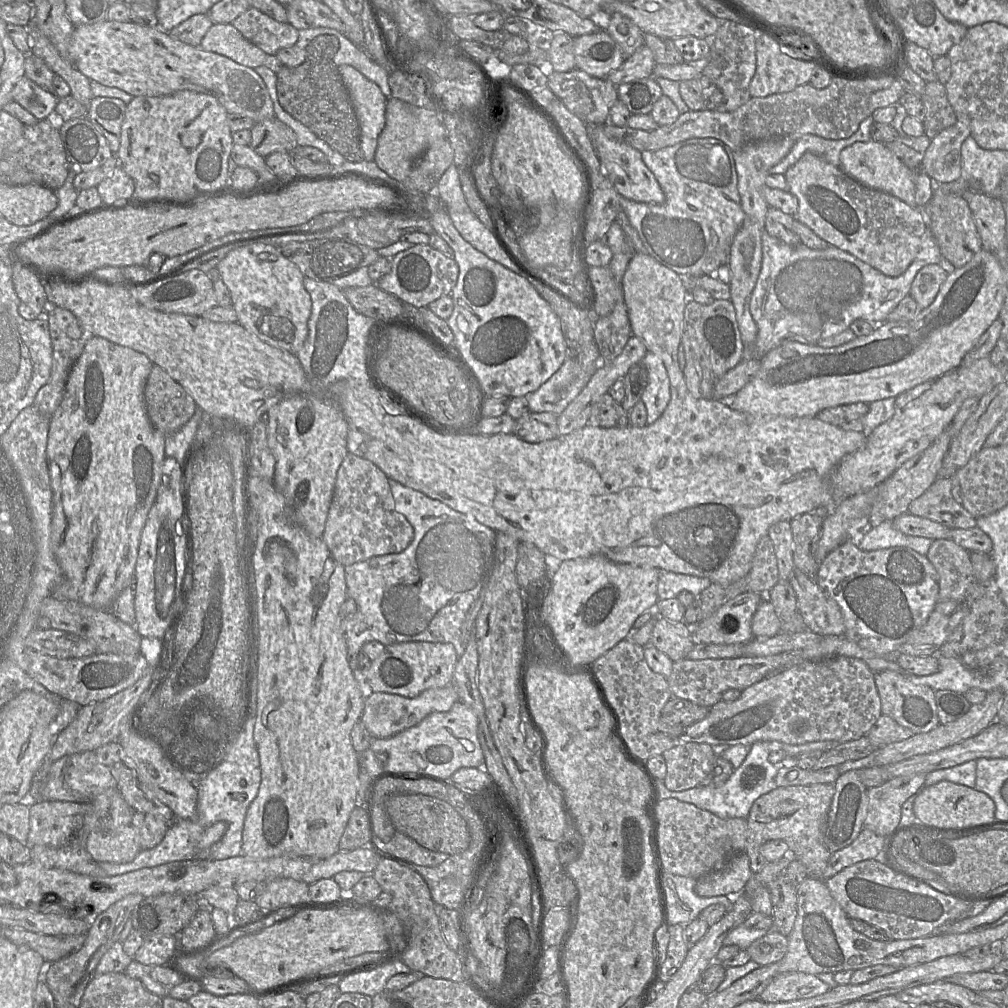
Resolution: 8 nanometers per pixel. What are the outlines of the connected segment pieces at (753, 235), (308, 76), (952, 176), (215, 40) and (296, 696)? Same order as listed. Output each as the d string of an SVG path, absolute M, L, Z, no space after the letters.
M775 138L748 143L733 152L738 175L738 191L741 207L744 211L744 221L732 242L728 264L731 270L730 291L731 302L735 308L736 319L745 347L751 347L757 337L758 328L750 312L750 299L759 277L762 266L762 234L765 230L765 219L768 204L762 189L769 170L781 162L794 146L796 140L791 138Z
M340 32L316 35L307 47L305 61L295 67L283 66L276 74L277 96L280 105L297 121L309 128L347 161L361 162L360 126L349 93L334 63Z
M957 120L935 136L923 157L920 171L936 184L949 183L961 176L961 145L971 135L970 127Z
M212 24L204 35L201 50L214 52L255 69L264 65L266 53L249 42L230 24Z
M253 476L250 481L250 491L254 505L253 529L257 530L252 557L258 616L258 638L256 641L257 714L253 734L260 760L261 783L256 798L247 809L243 829L242 854L255 859L278 856L325 859L340 851L339 842L350 814L359 805L360 756L352 746L351 731L362 716L366 693L368 693L359 684L348 665L346 637L339 625L339 610L347 599L345 566L333 558L322 538L311 536L296 523L290 515L284 497L275 489L273 481Z

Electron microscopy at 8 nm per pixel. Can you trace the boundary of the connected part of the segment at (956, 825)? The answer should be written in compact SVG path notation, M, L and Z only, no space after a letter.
M950 781L923 787L916 794L913 811L921 824L939 829L964 829L996 822L995 803L987 794Z

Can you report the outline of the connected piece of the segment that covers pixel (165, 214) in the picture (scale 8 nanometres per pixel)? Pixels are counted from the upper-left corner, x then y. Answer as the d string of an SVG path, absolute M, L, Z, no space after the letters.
M359 179L300 182L278 194L260 195L247 199L225 195L210 197L190 206L162 202L147 209L126 208L99 212L58 226L46 235L26 242L15 250L12 257L27 267L35 268L47 283L76 285L91 280L93 278L92 272L106 266L128 268L130 266L146 266L148 261L150 265L153 261L152 268L156 269L158 265L162 268L165 258L185 254L231 233L293 228L305 224L325 212L368 209L377 205L389 205L393 202L395 202L394 194L388 188L376 187Z

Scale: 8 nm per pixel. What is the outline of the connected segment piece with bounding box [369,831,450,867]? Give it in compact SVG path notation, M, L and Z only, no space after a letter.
M398 831L395 832L388 842L384 842L372 834L369 846L382 857L383 855L390 855L412 864L427 867L438 866L450 856L426 849L406 834Z

